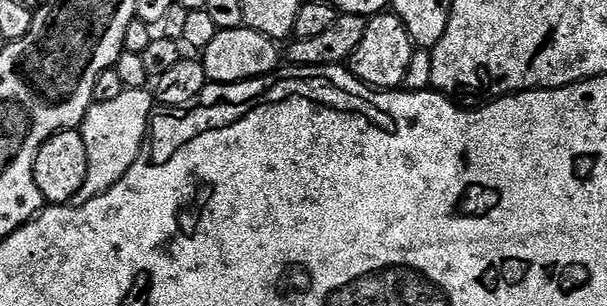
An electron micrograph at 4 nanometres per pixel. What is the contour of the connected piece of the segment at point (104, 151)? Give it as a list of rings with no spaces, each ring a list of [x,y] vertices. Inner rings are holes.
[[[147,88],[125,89],[122,95],[114,99],[95,102],[86,111],[83,125],[79,131],[85,139],[87,158],[89,160],[89,174],[82,184],[82,189],[75,195],[75,204],[90,203],[98,195],[110,191],[126,171],[138,159],[144,142],[149,134],[148,123],[154,112],[154,97]]]

